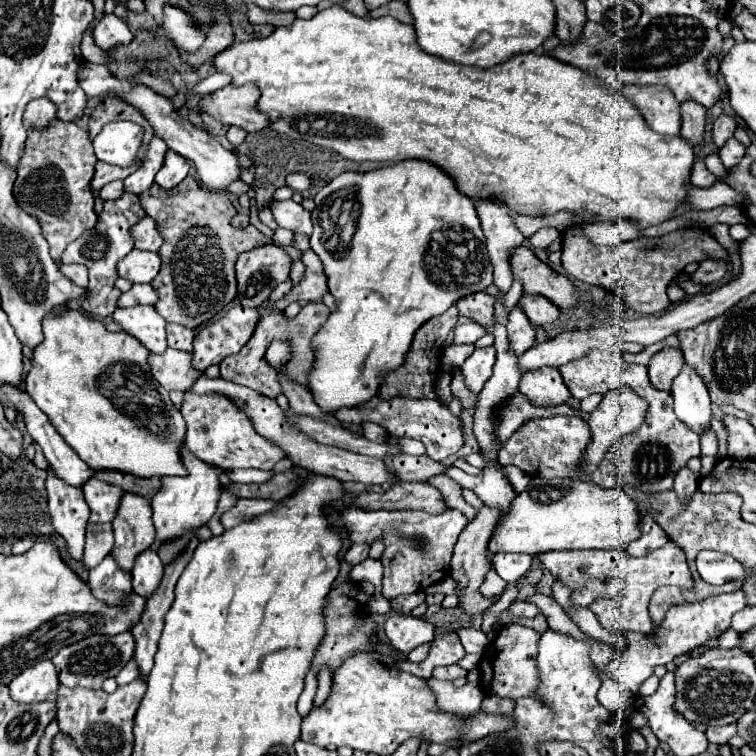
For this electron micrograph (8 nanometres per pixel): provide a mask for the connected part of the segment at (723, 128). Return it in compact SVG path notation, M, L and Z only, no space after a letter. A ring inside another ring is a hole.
M719 114L719 118L713 124L713 140L715 140L715 144L721 148L727 142L727 138L733 136L735 128L737 128L737 122L735 122L733 116Z

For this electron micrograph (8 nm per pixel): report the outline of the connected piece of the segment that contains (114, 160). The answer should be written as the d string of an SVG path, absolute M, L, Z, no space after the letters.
M111 122L103 126L99 136L93 140L97 160L117 166L129 166L141 146L143 130L133 122Z

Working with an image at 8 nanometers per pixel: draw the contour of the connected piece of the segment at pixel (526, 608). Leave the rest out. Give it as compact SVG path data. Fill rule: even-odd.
M513 602L509 610L515 616L525 616L525 618L531 618L531 616L537 616L539 614L539 608L535 604L529 604L529 602Z

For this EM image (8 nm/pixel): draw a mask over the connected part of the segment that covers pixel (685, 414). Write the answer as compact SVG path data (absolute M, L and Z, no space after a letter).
M683 364L681 372L679 372L679 384L675 378L675 384L671 386L671 396L675 400L675 414L681 422L685 422L697 434L709 426L709 422L711 422L711 398L709 398L709 392L707 392L701 376L695 372L695 368L691 368L689 364Z

